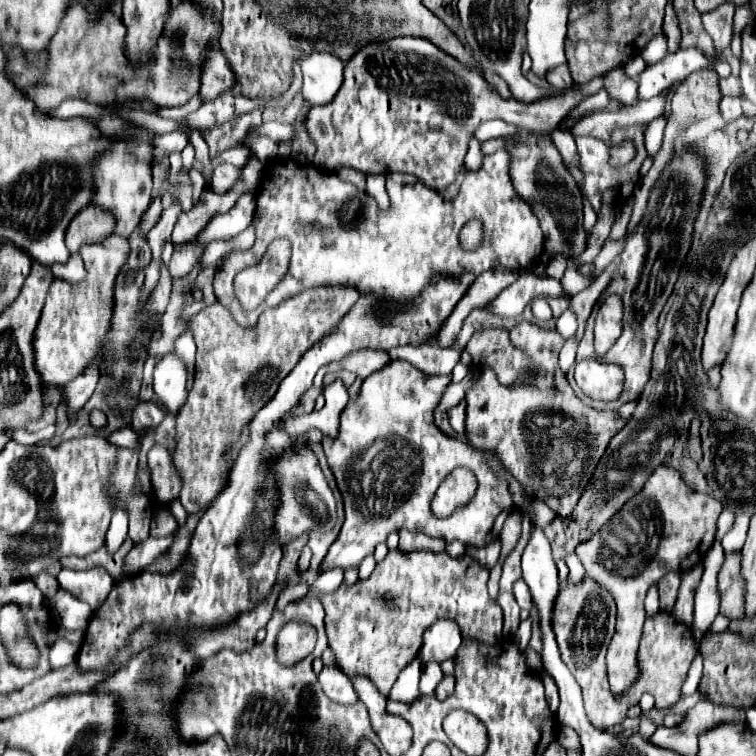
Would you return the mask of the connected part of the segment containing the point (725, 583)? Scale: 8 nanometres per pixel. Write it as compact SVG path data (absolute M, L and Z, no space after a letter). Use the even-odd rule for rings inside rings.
M727 554L725 564L719 570L719 594L721 594L721 610L719 614L729 620L743 618L743 578L739 578L739 554Z

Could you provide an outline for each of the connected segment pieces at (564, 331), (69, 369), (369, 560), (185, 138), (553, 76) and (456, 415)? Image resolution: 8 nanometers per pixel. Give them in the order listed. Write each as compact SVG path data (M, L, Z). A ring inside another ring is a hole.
M565 310L565 314L559 316L557 320L557 332L561 336L573 336L577 330L577 320L575 320L575 314L571 310Z
M111 234L101 242L83 244L81 256L87 268L87 278L81 282L81 288L75 288L75 284L61 278L53 280L39 326L35 330L35 368L39 368L45 386L61 386L71 382L103 344L113 306L113 282L119 268L125 264L123 242L127 244L127 238Z
M373 554L366 556L359 566L359 579L367 579L376 567L376 560Z
M177 128L169 134L157 136L155 138L155 156L161 154L163 150L173 152L173 150L183 150L185 144L189 142L189 128Z
M567 64L551 70L551 74L547 74L547 82L551 82L551 84L553 84L555 88L559 88L559 90L569 88L569 86L573 84L573 78L571 78L571 72L569 72Z
M463 400L449 410L449 422L457 434L465 432L465 402Z

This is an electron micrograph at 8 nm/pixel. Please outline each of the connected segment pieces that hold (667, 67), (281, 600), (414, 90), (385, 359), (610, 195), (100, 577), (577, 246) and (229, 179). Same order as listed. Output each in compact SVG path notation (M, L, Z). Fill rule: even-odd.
M687 48L679 50L677 54L671 52L657 64L649 64L641 72L641 82L639 82L639 98L649 100L657 96L663 88L669 88L675 82L683 82L691 72L709 66L711 60L703 56L701 50L697 48Z
M299 582L295 586L289 586L278 597L275 607L282 610L291 599L304 598L309 589L309 585L305 582Z
M401 36L401 38L393 38L393 40L385 40L385 42L373 42L373 44L367 44L365 48L361 48L359 52L353 54L353 58L345 64L345 80L337 92L337 96L333 98L333 102L325 104L325 106L313 106L307 114L305 114L305 120L303 120L303 130L309 134L309 138L313 140L317 152L313 156L313 164L317 168L323 168L323 170L333 170L337 166L351 166L363 174L385 174L387 170L389 172L403 172L403 174L413 174L417 176L425 186L431 186L433 190L441 190L441 188L447 188L449 184L455 182L457 174L461 174L465 170L465 154L467 154L467 144L469 140L473 138L473 132L475 128L481 124L481 122L487 122L487 120L493 120L493 118L501 118L501 120L507 120L507 122L515 122L519 124L521 128L529 130L529 132L543 132L543 130L555 130L559 126L559 122L587 96L593 96L597 94L601 88L603 88L603 78L605 76L597 76L593 78L591 82L585 84L573 84L567 92L563 94L557 94L557 96L549 96L549 98L541 98L539 102L535 104L523 104L523 102L515 102L513 98L509 100L503 100L497 90L487 82L483 70L479 66L465 66L461 64L457 58L453 58L451 54L447 54L445 50L441 50L439 46L435 46L433 42L429 42L427 38L415 38L415 36Z
M373 349L355 350L355 352L349 352L349 354L347 354L343 360L339 360L339 362L325 364L325 366L319 370L315 382L321 382L327 372L337 372L337 370L341 370L341 368L347 368L347 370L355 372L359 378L367 378L367 374L373 374L375 370L379 370L381 366L385 366L389 361L389 353L385 351Z
M635 124L631 128L623 128L623 130L613 130L613 142L621 142L625 138L635 138L635 144L637 144L637 156L633 162L629 162L627 166L623 168L611 168L607 166L607 160L609 160L609 154L607 154L607 146L603 140L599 138L591 138L591 136L579 136L577 138L577 154L579 154L579 168L581 172L585 174L585 180L587 180L587 202L591 202L591 206L595 208L595 212L601 208L601 204L617 204L625 198L631 198L633 194L633 188L639 180L639 168L643 164L643 160L647 158L647 150L645 150L645 130L647 130L647 124Z
M103 566L89 570L61 568L57 580L67 592L87 604L101 604L107 598L107 588L111 588L111 574Z
M517 136L517 148L509 148L511 154L511 178L515 190L533 208L545 234L545 254L557 256L567 254L569 258L579 256L587 248L587 232L583 228L583 202L577 182L565 170L563 158L551 138L545 136Z
M219 164L213 172L213 190L215 192L227 192L233 184L235 184L235 178L237 178L237 168L231 166L231 164Z

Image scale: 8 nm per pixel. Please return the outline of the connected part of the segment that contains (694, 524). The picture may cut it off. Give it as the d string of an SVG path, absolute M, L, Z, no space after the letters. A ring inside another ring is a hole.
M659 466L655 470L655 474L651 474L649 482L645 482L643 490L635 498L625 502L623 508L615 514L615 518L611 518L611 522L607 522L607 526L603 526L603 530L599 530L599 534L595 534L595 538L589 538L587 542L577 546L575 552L577 552L579 560L583 562L587 576L591 576L601 588L611 592L615 598L615 604L617 604L617 628L615 628L617 632L615 632L609 652L607 652L607 676L609 676L611 692L615 696L621 696L623 692L627 692L639 680L639 674L641 674L637 652L639 652L643 622L646 619L643 602L645 602L647 590L669 570L685 572L703 560L703 556L715 542L717 518L721 512L723 512L723 506L719 500L691 490L683 482L681 474L675 468Z

